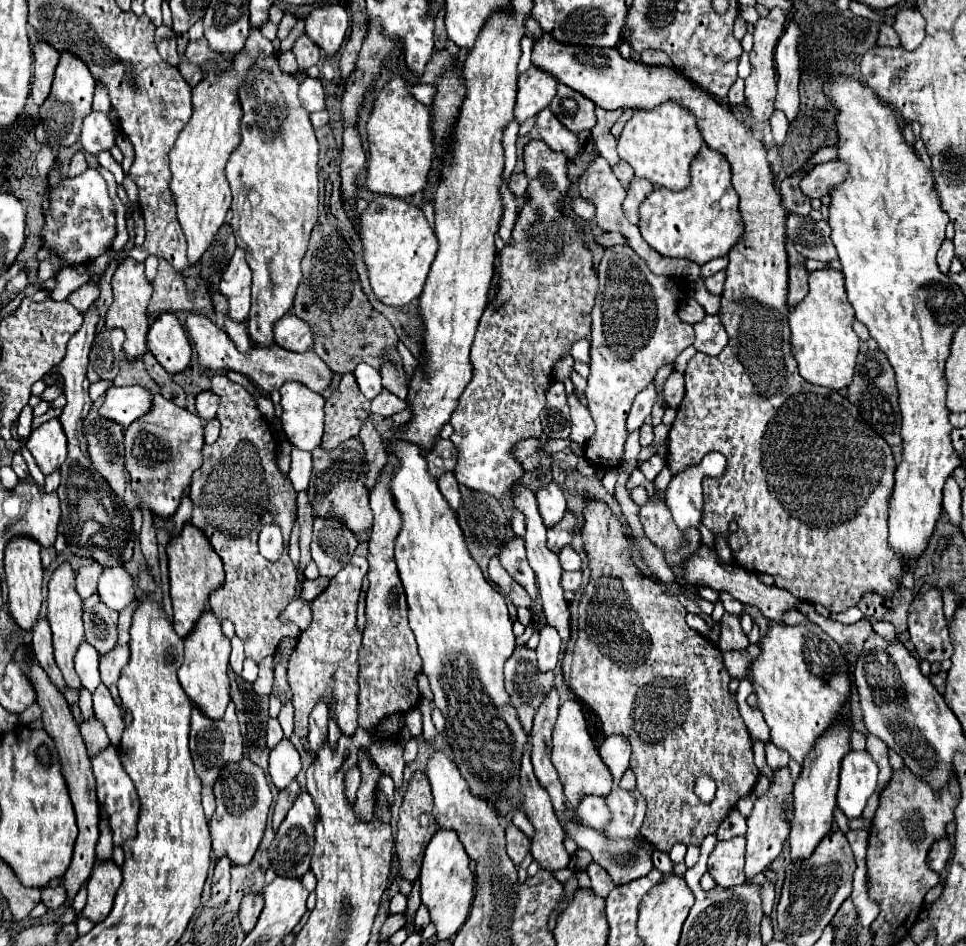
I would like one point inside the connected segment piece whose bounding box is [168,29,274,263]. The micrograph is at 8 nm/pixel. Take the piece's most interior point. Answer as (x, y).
(198, 159)

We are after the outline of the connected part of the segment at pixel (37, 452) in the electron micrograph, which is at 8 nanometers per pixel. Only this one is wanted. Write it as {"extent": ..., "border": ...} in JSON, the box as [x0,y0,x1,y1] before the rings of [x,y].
{"extent":[26,419,66,475],"border":[[[50,419],[42,423],[32,435],[26,439],[26,447],[30,449],[36,465],[44,475],[50,475],[62,467],[66,461],[66,435],[58,419]]]}

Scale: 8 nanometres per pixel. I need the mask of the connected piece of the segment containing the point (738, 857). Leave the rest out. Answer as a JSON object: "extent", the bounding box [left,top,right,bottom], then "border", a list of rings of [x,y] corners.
{"extent":[708,837,746,887],"border":[[[744,837],[718,841],[708,859],[708,873],[720,887],[734,887],[746,881],[744,875]]]}

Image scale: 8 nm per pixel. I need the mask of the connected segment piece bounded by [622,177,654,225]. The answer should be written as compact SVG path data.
M632 177L630 179L630 185L628 185L628 195L622 203L622 209L624 209L624 215L630 223L638 225L638 205L642 203L642 199L646 199L646 195L650 195L654 189L654 185L646 179L640 179L640 177Z

